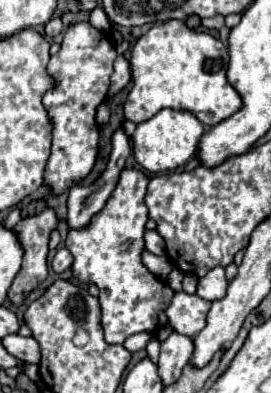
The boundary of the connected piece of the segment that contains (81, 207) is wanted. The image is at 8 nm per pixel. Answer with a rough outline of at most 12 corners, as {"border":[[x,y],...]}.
{"border":[[119,127],[97,181],[69,191],[69,229],[85,229],[105,207],[131,155]]}

